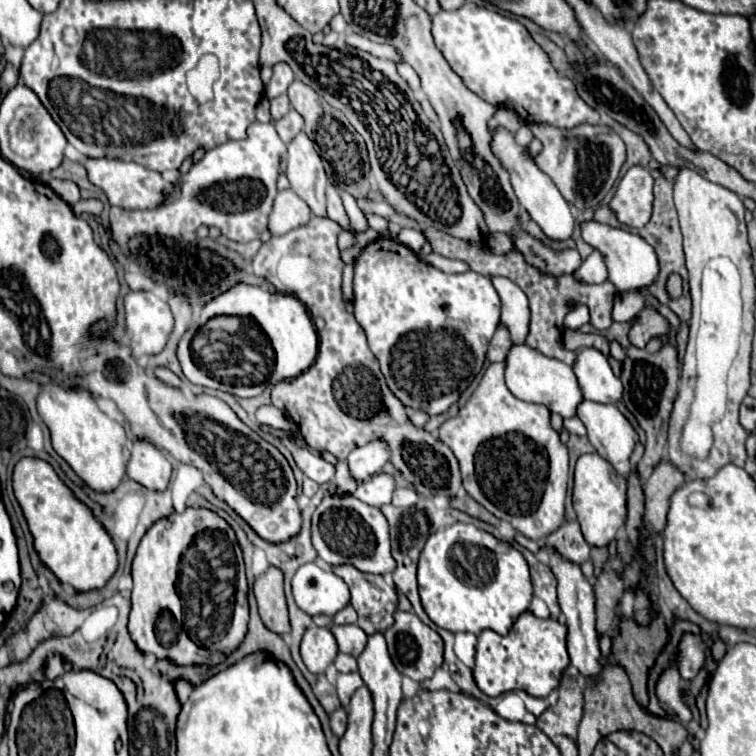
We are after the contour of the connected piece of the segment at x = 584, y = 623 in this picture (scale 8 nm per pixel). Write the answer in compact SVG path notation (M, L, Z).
M548 550L548 554L550 554L550 568L552 568L552 572L554 572L556 580L558 580L560 608L562 608L562 614L566 616L566 626L568 626L568 652L570 652L572 666L582 676L596 676L596 674L600 674L602 666L598 664L600 648L598 648L598 634L596 634L596 628L594 628L596 610L594 610L592 582L584 578L584 574L580 572L580 566L562 560L560 554L556 554L552 550Z

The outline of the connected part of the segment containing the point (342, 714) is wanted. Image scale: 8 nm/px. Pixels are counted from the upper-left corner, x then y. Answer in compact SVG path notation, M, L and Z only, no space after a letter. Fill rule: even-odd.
M340 706L336 712L330 714L330 728L340 738L346 732L346 724L348 724L348 716L346 716L346 710Z

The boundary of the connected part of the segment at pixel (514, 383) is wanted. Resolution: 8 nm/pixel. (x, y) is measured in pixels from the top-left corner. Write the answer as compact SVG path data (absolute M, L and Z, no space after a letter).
M526 344L512 346L512 350L508 352L506 384L516 398L526 400L526 402L544 404L550 412L556 412L562 418L576 416L580 400L584 400L584 396L580 396L580 386L576 384L576 374L572 372L572 366L560 360L554 360L554 358L546 358Z

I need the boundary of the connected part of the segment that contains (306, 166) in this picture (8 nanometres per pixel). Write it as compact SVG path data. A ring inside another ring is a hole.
M300 132L288 144L286 176L292 190L310 206L310 210L316 216L326 216L324 192L328 186L328 178L314 142L304 132Z

